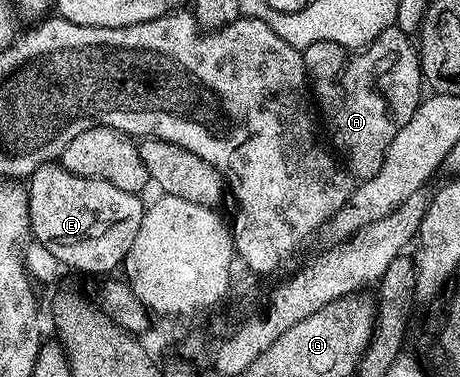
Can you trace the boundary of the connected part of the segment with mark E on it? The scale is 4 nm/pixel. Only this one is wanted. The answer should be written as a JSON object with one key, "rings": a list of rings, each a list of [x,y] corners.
{"rings":[[[52,161],[50,163],[42,163],[42,165],[39,166],[39,168],[29,176],[29,186],[27,187],[27,200],[29,201],[29,217],[31,218],[31,233],[34,242],[40,243],[41,245],[45,245],[45,249],[49,249],[49,253],[53,253],[53,257],[57,257],[57,261],[64,268],[67,266],[72,267],[72,269],[75,271],[88,271],[88,273],[91,275],[104,274],[103,276],[106,276],[108,273],[111,273],[106,273],[106,271],[111,271],[114,269],[114,267],[118,268],[120,264],[122,264],[123,260],[127,258],[129,249],[133,249],[133,241],[137,237],[137,229],[141,229],[141,221],[143,220],[143,212],[145,210],[145,203],[142,203],[142,201],[139,200],[139,198],[140,196],[136,194],[136,192],[126,191],[125,189],[117,189],[117,185],[113,185],[109,181],[101,181],[100,179],[90,179],[89,177],[85,177],[84,175],[78,175],[77,173],[69,173],[69,169],[65,169],[58,162]]]}

